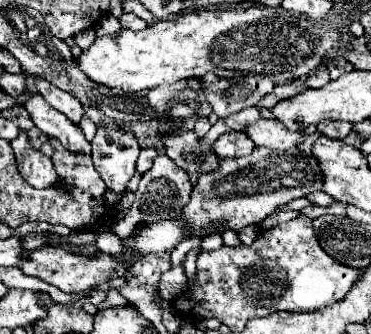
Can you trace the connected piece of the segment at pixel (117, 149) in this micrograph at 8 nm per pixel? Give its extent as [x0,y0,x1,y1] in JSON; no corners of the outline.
[91,120,139,192]

